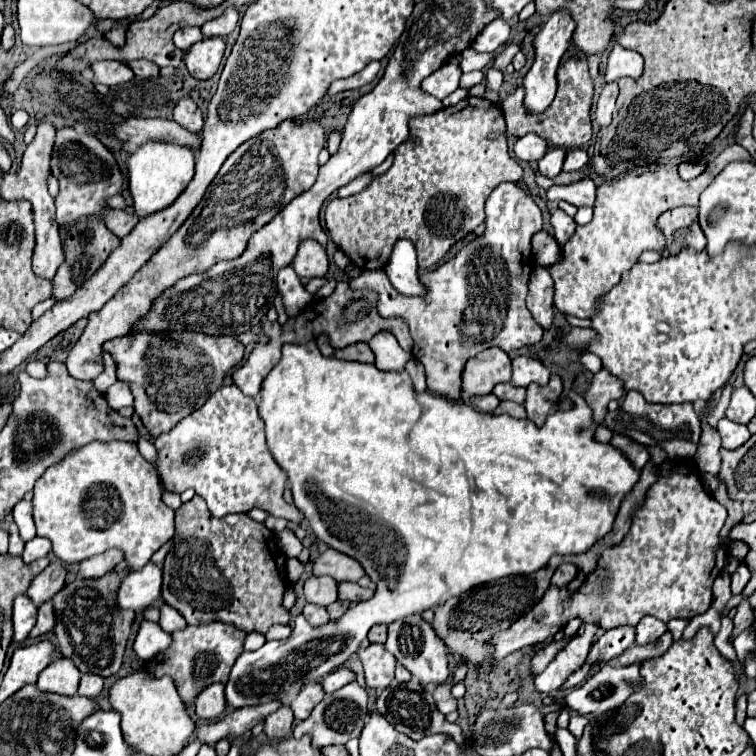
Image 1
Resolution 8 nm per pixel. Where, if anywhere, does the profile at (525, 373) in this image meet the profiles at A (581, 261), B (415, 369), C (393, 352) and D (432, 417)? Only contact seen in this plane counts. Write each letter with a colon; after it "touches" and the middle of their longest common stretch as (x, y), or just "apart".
A: apart
B: apart
C: apart
D: apart

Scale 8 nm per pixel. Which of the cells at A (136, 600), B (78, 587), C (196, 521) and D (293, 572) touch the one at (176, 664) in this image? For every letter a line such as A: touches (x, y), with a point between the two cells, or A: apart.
A: apart
B: apart
C: touches (222, 621)
D: apart

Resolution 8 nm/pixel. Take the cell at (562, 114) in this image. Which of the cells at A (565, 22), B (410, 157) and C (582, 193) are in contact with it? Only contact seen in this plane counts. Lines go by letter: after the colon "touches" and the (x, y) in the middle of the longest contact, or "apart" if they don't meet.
A: touches (552, 100)
B: touches (504, 121)
C: apart

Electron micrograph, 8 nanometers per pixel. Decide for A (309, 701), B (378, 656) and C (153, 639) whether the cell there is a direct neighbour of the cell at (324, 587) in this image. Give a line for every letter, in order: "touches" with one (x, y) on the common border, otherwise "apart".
A: apart
B: apart
C: apart

